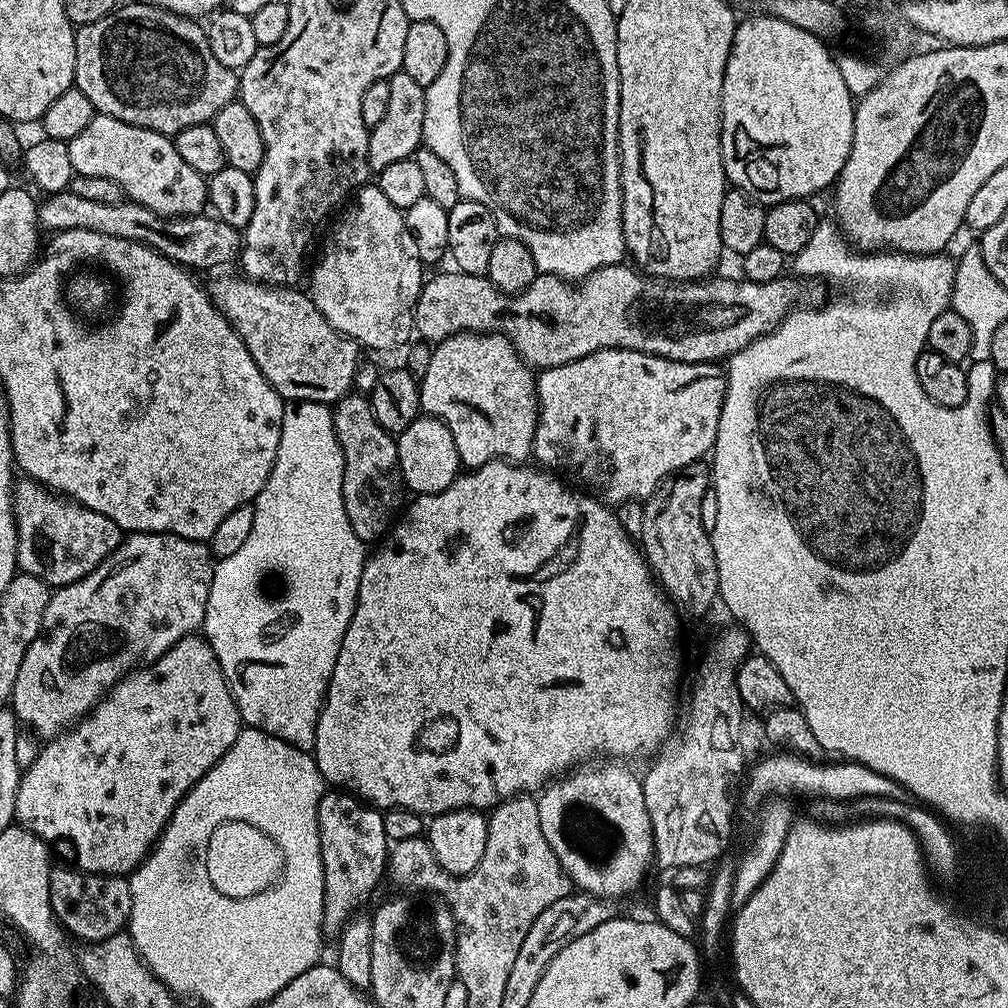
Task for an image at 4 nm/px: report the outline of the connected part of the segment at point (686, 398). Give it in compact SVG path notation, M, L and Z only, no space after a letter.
M621 348L598 350L594 354L586 354L586 358L578 358L574 362L566 362L562 366L545 368L536 376L536 397L540 403L540 424L536 428L536 437L532 443L532 456L535 463L545 470L559 470L561 473L569 472L570 475L577 476L585 484L581 484L585 489L591 490L609 506L619 506L631 500L643 502L654 494L657 486L681 472L686 466L703 461L716 447L718 418L722 414L727 385L728 378L725 369L719 363L674 362L670 358L642 354L634 350L622 350Z

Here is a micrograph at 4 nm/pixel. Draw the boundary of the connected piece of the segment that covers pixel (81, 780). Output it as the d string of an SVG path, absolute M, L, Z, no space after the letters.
M203 635L187 636L179 640L174 646L170 646L170 650L166 650L166 654L162 654L162 658L158 658L152 664L141 667L137 671L128 673L123 680L113 684L112 691L103 700L99 700L95 708L84 719L72 725L68 731L51 737L45 743L48 745L33 758L32 765L29 768L27 765L23 769L18 794L16 795L16 812L28 810L32 804L40 804L40 790L106 790L106 794L110 790L112 794L120 794L120 820L122 820L122 824L120 824L120 836L114 836L114 868L108 868L104 872L108 876L131 874L148 857L148 853L152 851L156 841L160 839L160 833L164 831L168 821L172 819L174 810L180 804L182 797L223 758L226 750L230 750L230 746L234 746L241 727L240 711L234 702L232 692L228 688L226 678L222 674L222 666L218 662L214 650Z

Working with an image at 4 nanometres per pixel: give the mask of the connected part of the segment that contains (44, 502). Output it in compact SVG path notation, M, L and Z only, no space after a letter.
M20 478L15 481L12 505L16 515L16 533L18 534L16 562L19 571L38 578L43 584L53 589L73 584L75 580L90 574L120 545L122 529L110 518L106 518L106 514L98 514L86 506L77 504L75 500L67 499L53 492L52 489L45 488L36 480Z

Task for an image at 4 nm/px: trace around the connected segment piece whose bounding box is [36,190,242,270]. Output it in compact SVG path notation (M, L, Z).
M71 190L66 192L53 192L45 195L39 201L36 209L38 222L45 233L55 234L66 230L94 230L98 234L110 234L114 238L126 238L130 242L138 242L158 250L166 258L170 258L176 264L182 264L189 270L196 268L220 268L237 259L242 247L241 229L222 222L215 214L193 214L191 216L160 216L154 210L146 206L136 204L133 200L123 199L116 204L110 202L93 202L87 198L78 198Z

